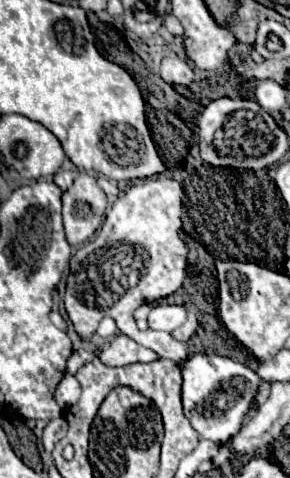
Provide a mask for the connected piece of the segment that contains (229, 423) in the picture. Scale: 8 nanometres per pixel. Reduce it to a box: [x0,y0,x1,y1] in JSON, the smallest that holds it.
[182,354,262,444]

